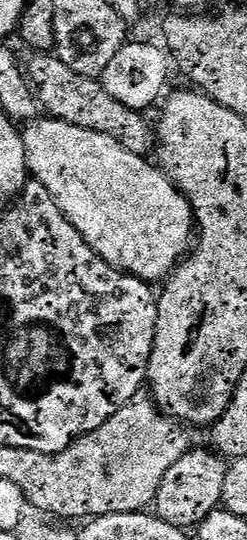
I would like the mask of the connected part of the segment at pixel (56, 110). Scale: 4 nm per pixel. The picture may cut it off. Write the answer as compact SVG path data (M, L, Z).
M35 55L32 58L29 81L33 86L34 95L44 104L48 118L64 121L89 131L104 133L135 154L147 155L150 149L152 152L153 129L152 126L151 129L147 126L147 121L143 118L146 116L142 112L117 103L108 96L98 80L69 71L69 67L65 67L65 63L61 63L59 57Z

